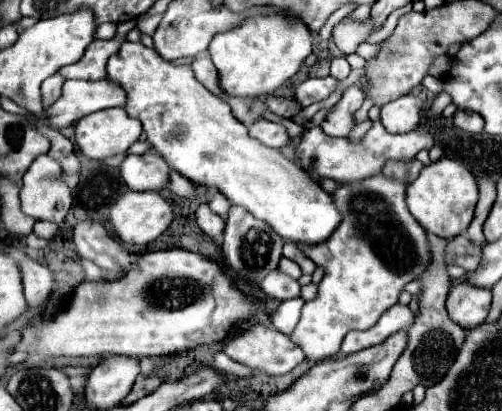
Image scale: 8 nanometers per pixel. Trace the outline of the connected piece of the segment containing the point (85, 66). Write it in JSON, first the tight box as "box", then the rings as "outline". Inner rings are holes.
{"box":[60,21,136,81],"outline":[[[126,21],[118,25],[116,37],[108,39],[108,41],[92,41],[86,47],[86,53],[80,61],[66,65],[60,69],[60,75],[64,79],[86,79],[86,81],[98,81],[106,77],[106,61],[120,49],[126,33],[130,29],[134,29],[136,23],[134,21]]]}

